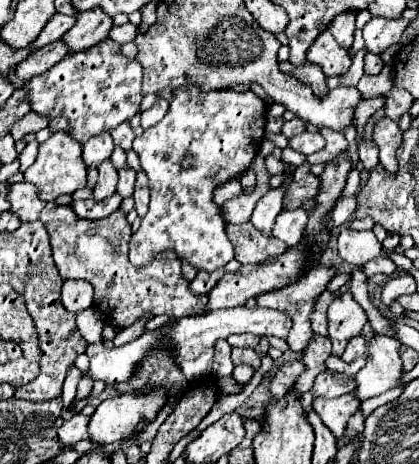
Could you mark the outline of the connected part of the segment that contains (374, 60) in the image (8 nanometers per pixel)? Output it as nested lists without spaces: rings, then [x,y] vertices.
[[[367,52],[367,54],[365,54],[365,74],[379,74],[381,68],[383,68],[381,56]]]

